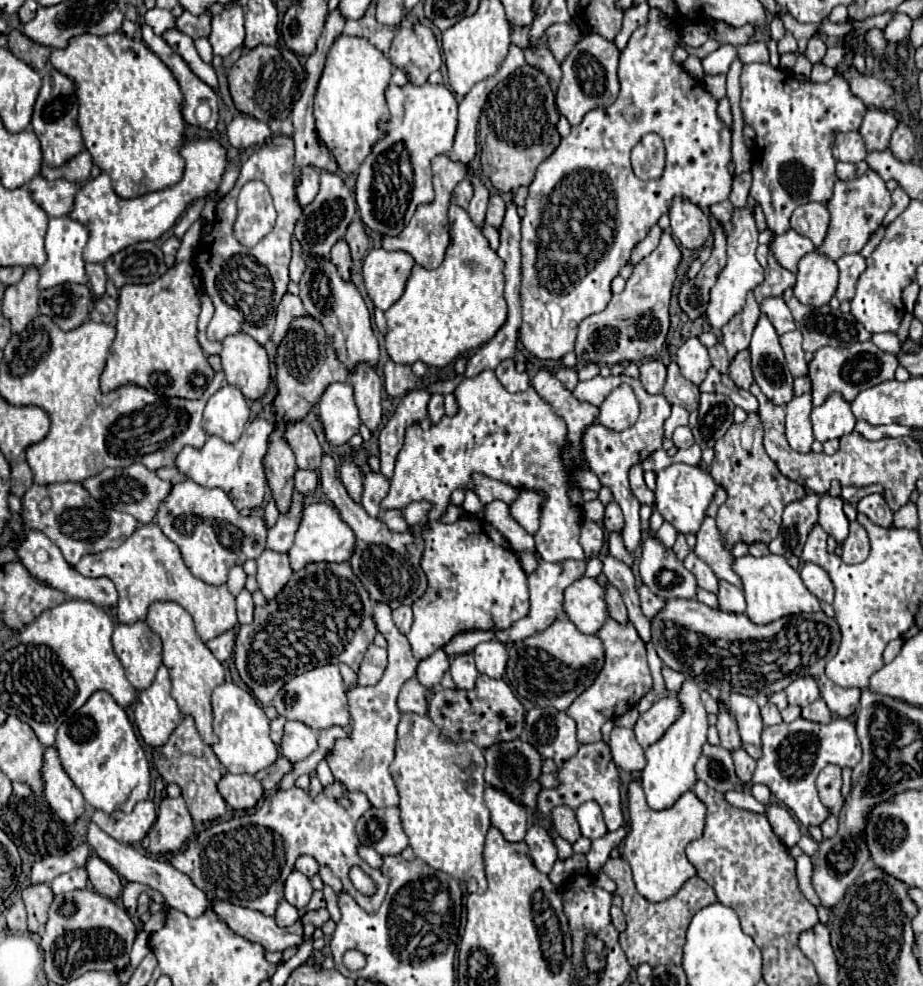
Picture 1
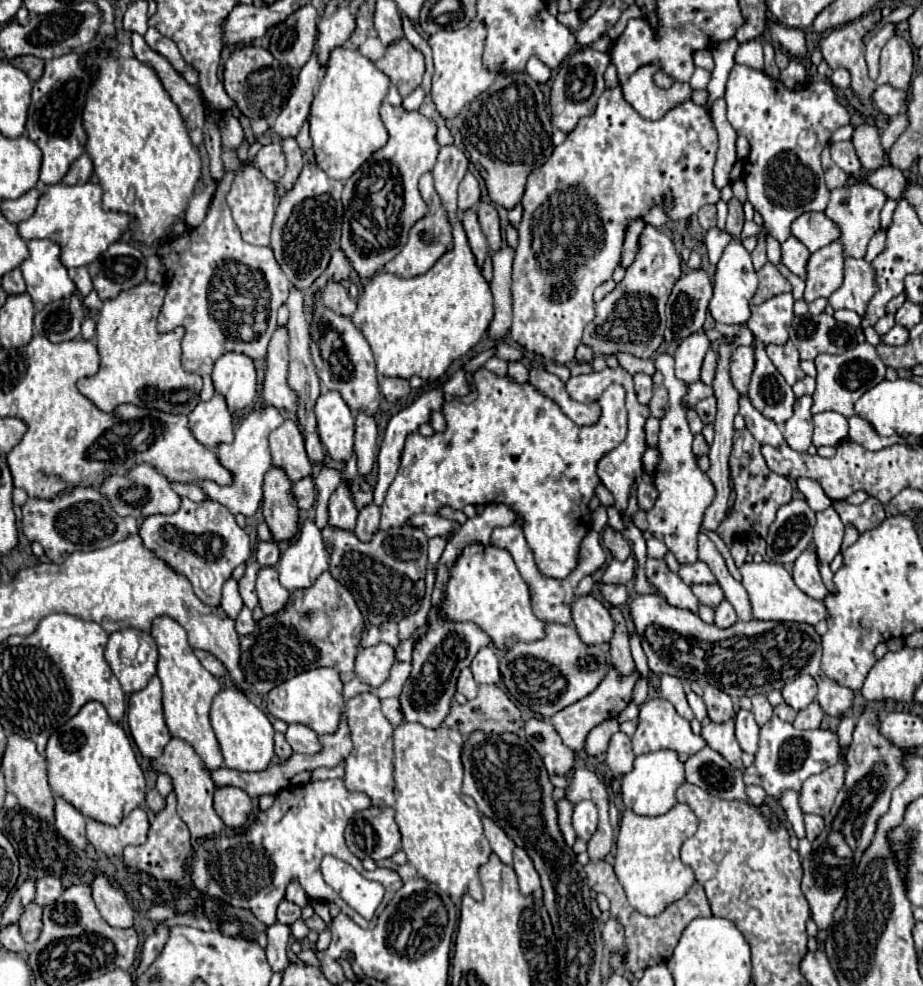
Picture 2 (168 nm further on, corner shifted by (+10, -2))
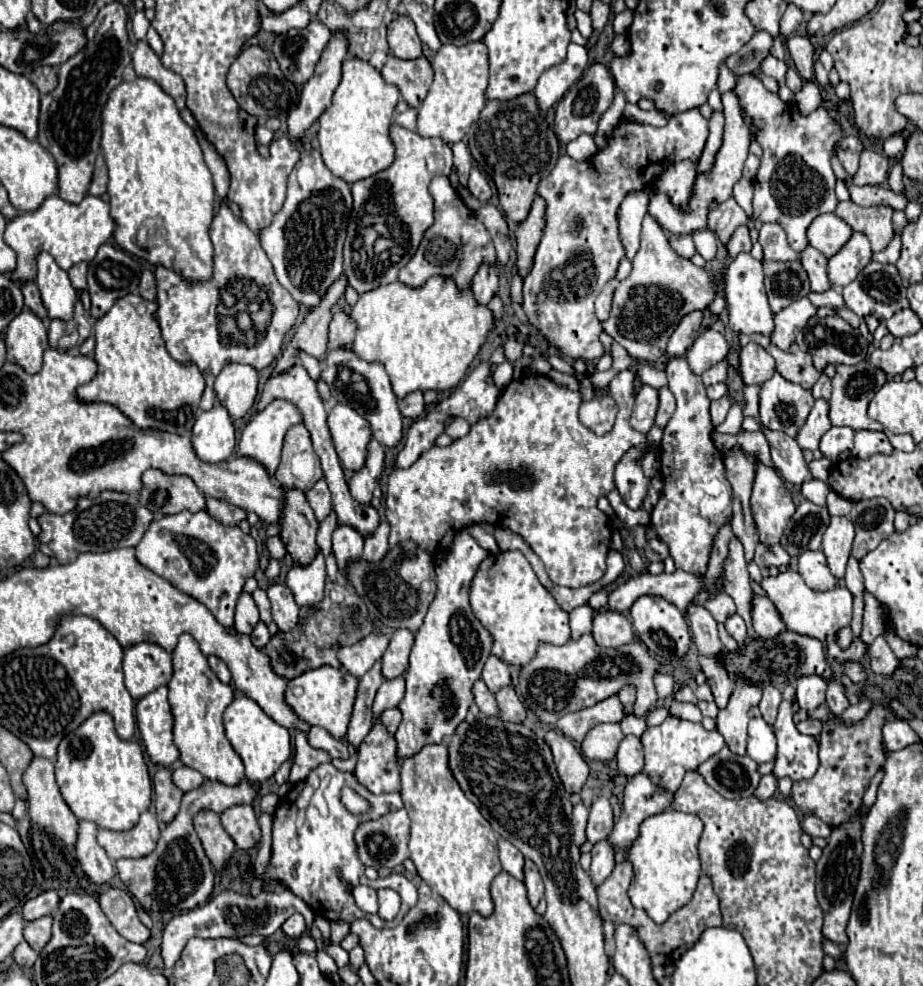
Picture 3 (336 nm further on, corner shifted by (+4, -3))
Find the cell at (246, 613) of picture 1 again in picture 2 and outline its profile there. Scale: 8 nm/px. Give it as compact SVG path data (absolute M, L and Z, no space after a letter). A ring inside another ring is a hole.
M244 606L242 612L240 612L240 616L236 618L236 632L240 636L246 636L246 634L252 634L254 632L254 626L256 626L256 622L252 618L252 612Z

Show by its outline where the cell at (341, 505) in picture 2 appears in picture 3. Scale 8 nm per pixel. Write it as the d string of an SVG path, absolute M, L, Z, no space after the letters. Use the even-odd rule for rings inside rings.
M342 525L336 527L332 535L332 551L336 555L340 571L346 567L348 561L358 559L362 555L362 547L364 539L362 535L358 535L358 531L354 531L354 527L342 527Z

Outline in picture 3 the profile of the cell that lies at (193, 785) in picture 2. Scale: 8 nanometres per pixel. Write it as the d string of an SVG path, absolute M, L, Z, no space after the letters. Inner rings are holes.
M198 811L194 817L194 829L204 845L208 859L216 869L220 869L236 849L234 841L220 823L220 815L214 811Z

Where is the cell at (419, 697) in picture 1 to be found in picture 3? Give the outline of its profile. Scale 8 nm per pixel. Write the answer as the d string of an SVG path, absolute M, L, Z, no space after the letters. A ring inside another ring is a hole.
M394 707L394 709L386 709L386 711L382 713L382 721L384 721L384 725L388 727L388 731L394 733L394 731L398 729L400 721L402 721L402 713L398 711L398 707Z

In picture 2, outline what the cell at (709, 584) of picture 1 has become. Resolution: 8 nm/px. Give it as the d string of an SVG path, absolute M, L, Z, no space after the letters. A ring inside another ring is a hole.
M708 584L708 586L692 586L692 592L696 594L696 598L710 606L710 608L716 608L722 600L724 600L724 592L718 584Z

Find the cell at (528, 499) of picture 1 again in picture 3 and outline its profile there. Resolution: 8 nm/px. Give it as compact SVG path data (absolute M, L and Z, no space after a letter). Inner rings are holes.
M464 531L454 535L450 547L438 553L436 559L436 597L426 613L426 619L416 635L410 667L406 671L406 695L400 701L402 723L396 731L398 757L410 757L428 743L440 743L450 737L464 721L468 707L474 701L472 683L480 679L482 665L492 651L492 635L474 617L468 603L470 581L486 557L486 549Z

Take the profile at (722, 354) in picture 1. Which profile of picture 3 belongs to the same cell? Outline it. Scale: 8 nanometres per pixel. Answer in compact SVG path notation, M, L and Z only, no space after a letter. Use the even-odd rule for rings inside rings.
M720 361L720 363L716 363L714 367L710 367L708 371L704 371L704 375L702 375L704 385L714 385L714 383L726 381L726 369L728 369L726 361Z

